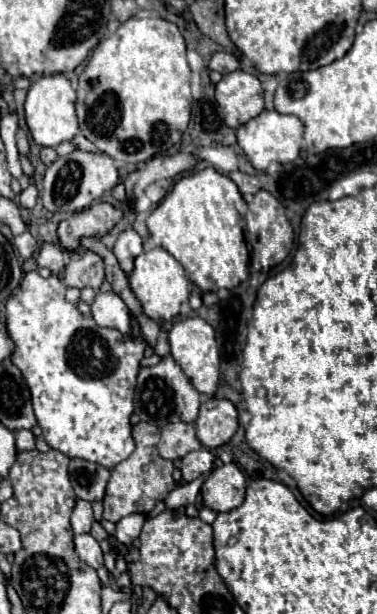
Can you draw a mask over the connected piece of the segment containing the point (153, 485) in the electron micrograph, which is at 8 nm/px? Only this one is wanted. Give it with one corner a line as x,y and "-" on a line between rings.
140,421
138,425
132,427
132,437
136,441
134,453
112,469
112,477
106,487
104,519
112,521
112,523
118,523
122,517
132,515
132,513
148,515
154,509
154,505
158,501
164,501
168,497
168,493
178,485
172,479
172,469
174,469
172,461
162,459
156,449
158,439
160,439
160,429
150,423

